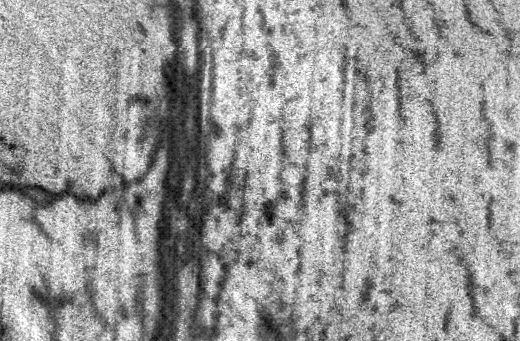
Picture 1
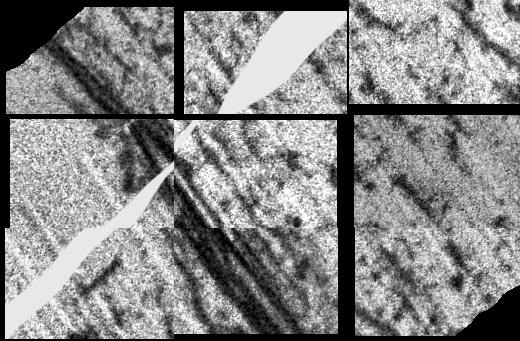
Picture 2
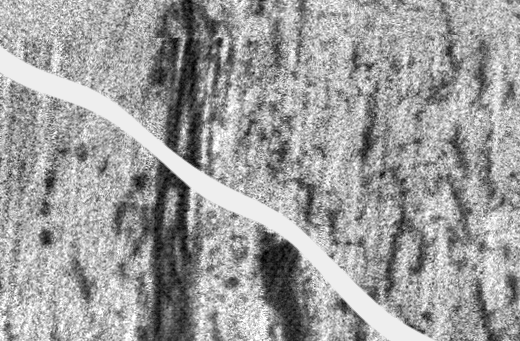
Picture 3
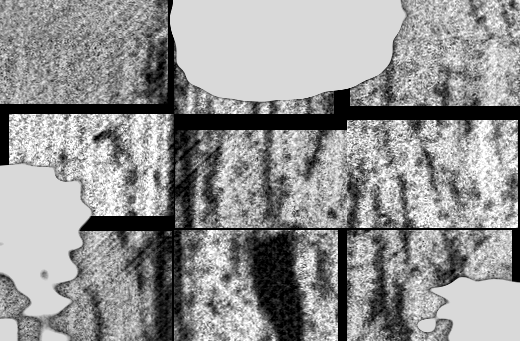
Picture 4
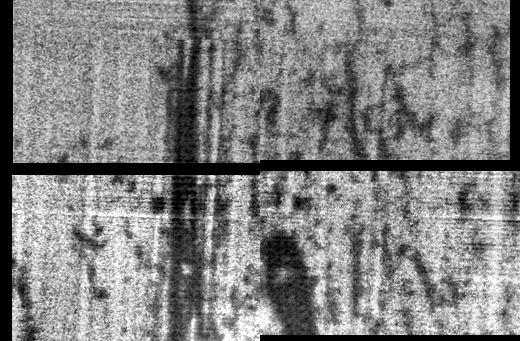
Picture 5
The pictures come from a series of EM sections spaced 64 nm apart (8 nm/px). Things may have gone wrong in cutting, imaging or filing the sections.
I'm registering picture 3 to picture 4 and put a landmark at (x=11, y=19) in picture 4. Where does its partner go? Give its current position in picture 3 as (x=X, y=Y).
(x=23, y=21)

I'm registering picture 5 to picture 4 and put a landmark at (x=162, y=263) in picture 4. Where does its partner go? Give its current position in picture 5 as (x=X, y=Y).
(x=175, y=264)

